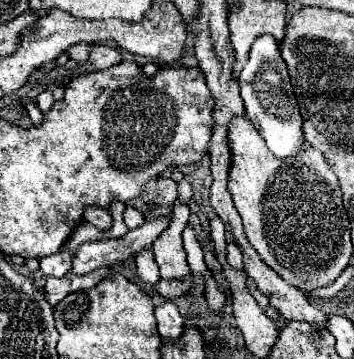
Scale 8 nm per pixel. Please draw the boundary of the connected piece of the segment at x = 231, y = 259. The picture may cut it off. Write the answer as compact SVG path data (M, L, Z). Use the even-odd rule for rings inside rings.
M228 244L226 246L226 262L232 266L232 268L238 268L242 270L242 252L236 244Z

